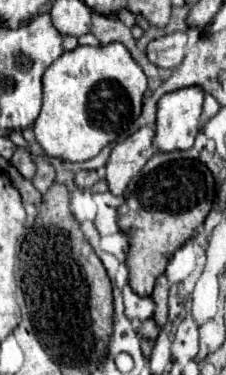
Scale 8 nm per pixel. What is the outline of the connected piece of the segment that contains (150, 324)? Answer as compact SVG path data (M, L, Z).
M152 318L142 322L140 328L136 328L136 334L140 334L140 338L150 338L150 340L154 340L158 336L158 332L160 332L160 328L156 326L156 322Z

